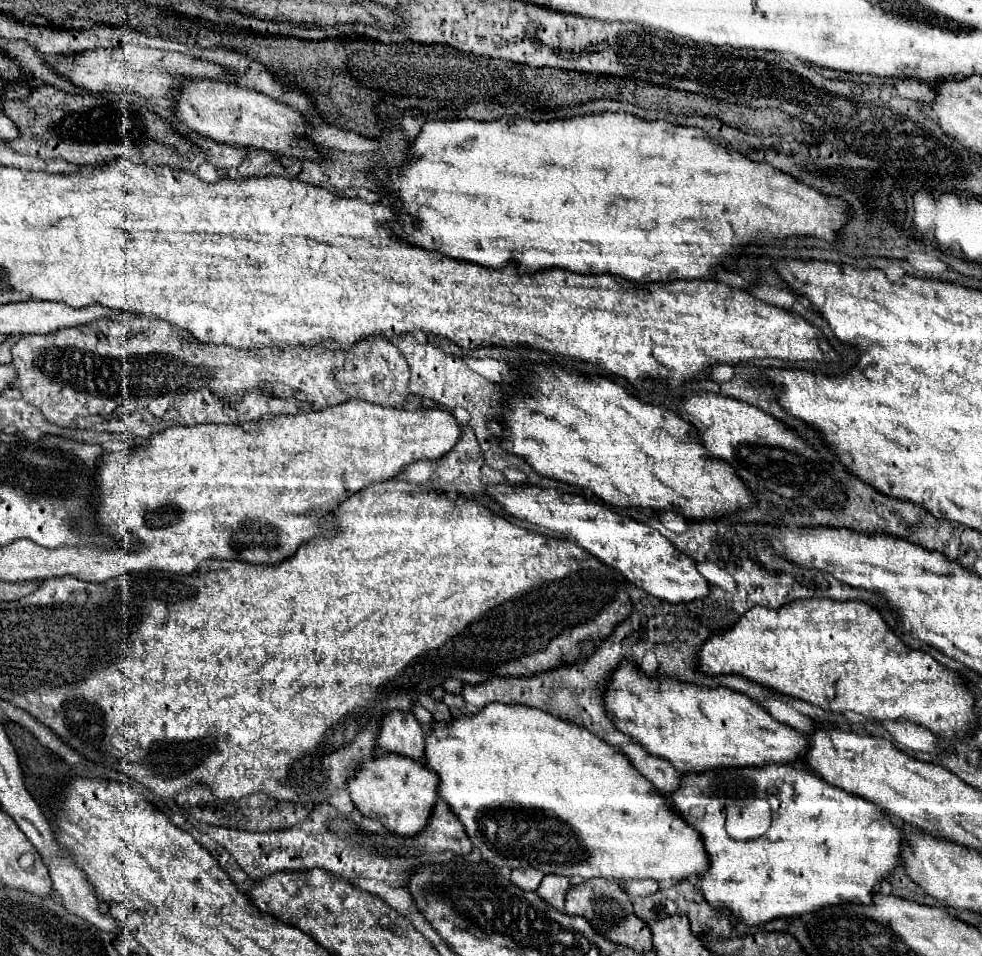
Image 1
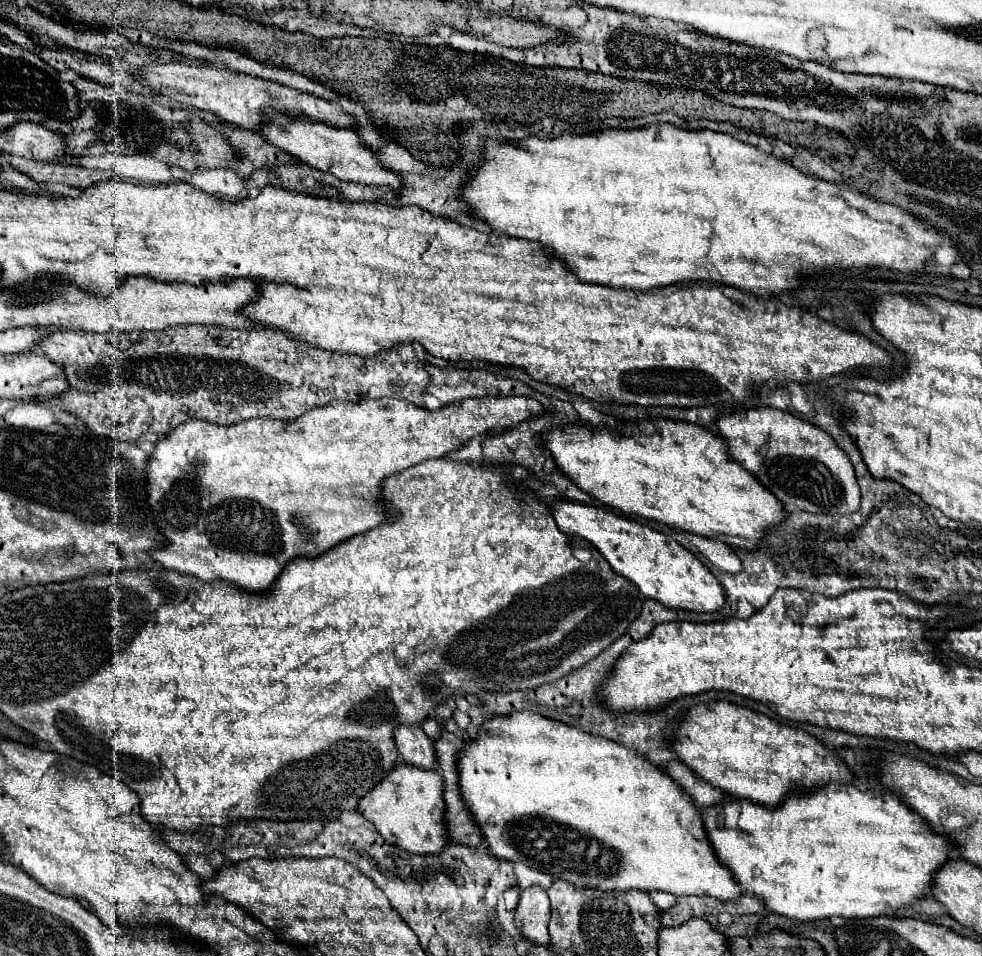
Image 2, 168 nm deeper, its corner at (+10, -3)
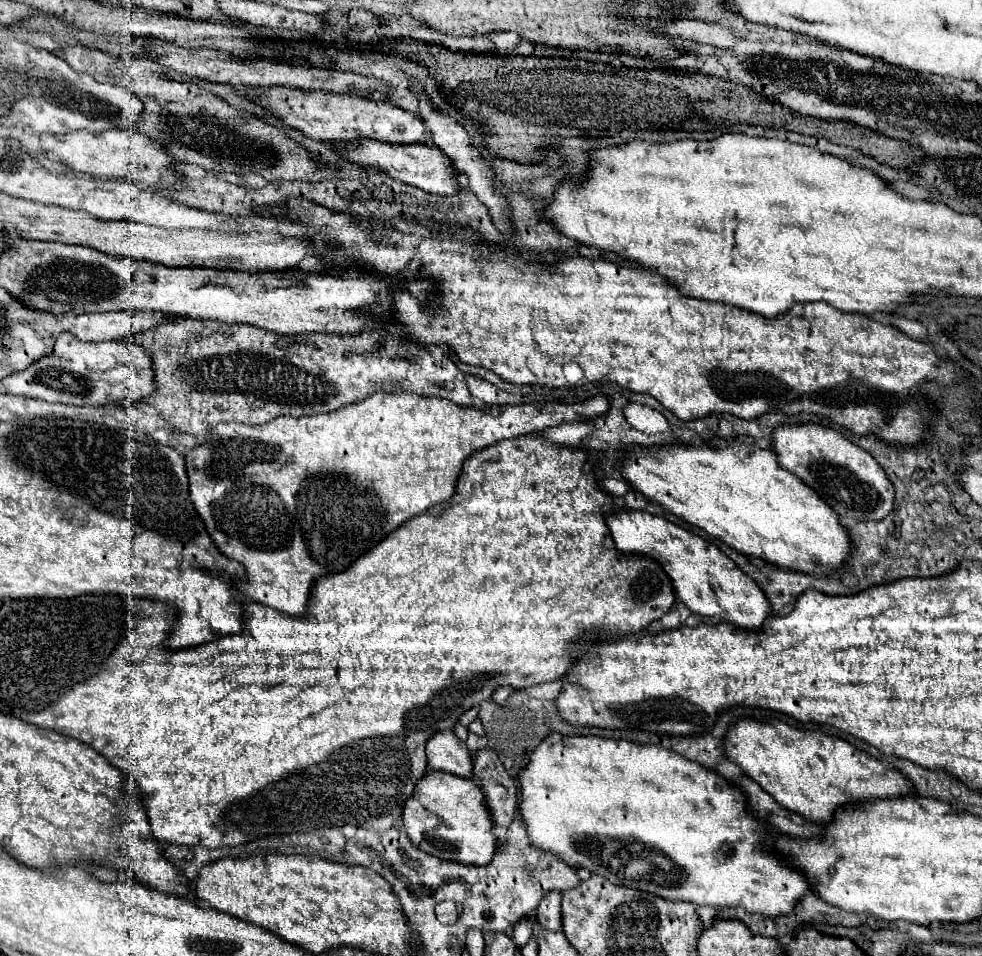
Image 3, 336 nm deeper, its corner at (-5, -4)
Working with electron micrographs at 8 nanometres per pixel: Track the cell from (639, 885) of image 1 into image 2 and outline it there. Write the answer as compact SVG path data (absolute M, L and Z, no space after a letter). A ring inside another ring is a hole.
M647 892L649 898L653 898L653 904L659 906L661 910L665 908L673 908L675 904L675 896L673 894L667 894L667 892Z

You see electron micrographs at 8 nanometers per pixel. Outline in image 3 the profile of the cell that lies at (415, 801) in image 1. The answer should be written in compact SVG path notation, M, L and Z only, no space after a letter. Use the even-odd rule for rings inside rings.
M428 771L418 781L414 795L406 801L404 827L418 849L466 865L488 865L500 845L500 839L492 833L492 813L480 785L474 779L444 771Z

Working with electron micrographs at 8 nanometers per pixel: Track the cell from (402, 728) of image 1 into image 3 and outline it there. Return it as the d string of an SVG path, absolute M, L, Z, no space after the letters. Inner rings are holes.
M452 731L448 733L438 733L432 737L426 745L426 755L428 755L428 765L438 771L446 771L458 777L474 777L472 773L472 755Z

